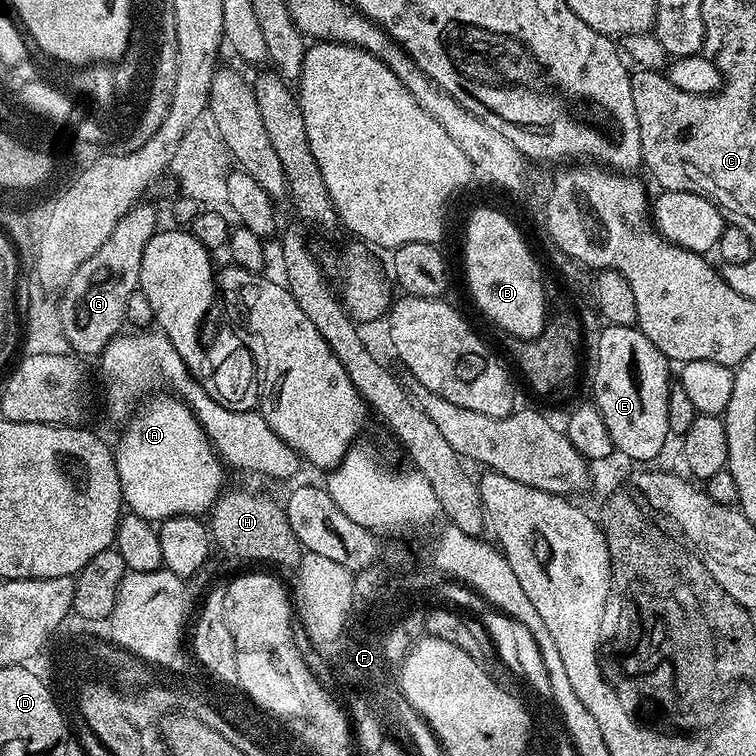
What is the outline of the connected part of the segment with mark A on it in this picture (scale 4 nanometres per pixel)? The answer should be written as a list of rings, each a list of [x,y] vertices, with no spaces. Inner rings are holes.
[[[172,394],[151,395],[123,428],[120,441],[114,444],[114,455],[124,504],[131,515],[153,522],[172,516],[200,516],[220,499],[225,465],[183,400]]]

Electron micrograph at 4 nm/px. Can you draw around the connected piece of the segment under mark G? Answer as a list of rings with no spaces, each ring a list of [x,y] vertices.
[[[137,203],[120,219],[110,238],[106,238],[106,242],[102,242],[102,246],[98,246],[98,250],[94,250],[78,270],[74,270],[70,282],[62,289],[61,300],[58,301],[62,330],[69,349],[77,357],[99,357],[104,347],[121,335],[123,328],[120,327],[125,327],[126,298],[137,291],[142,254],[146,254],[150,238],[158,231],[156,208],[144,203]]]

